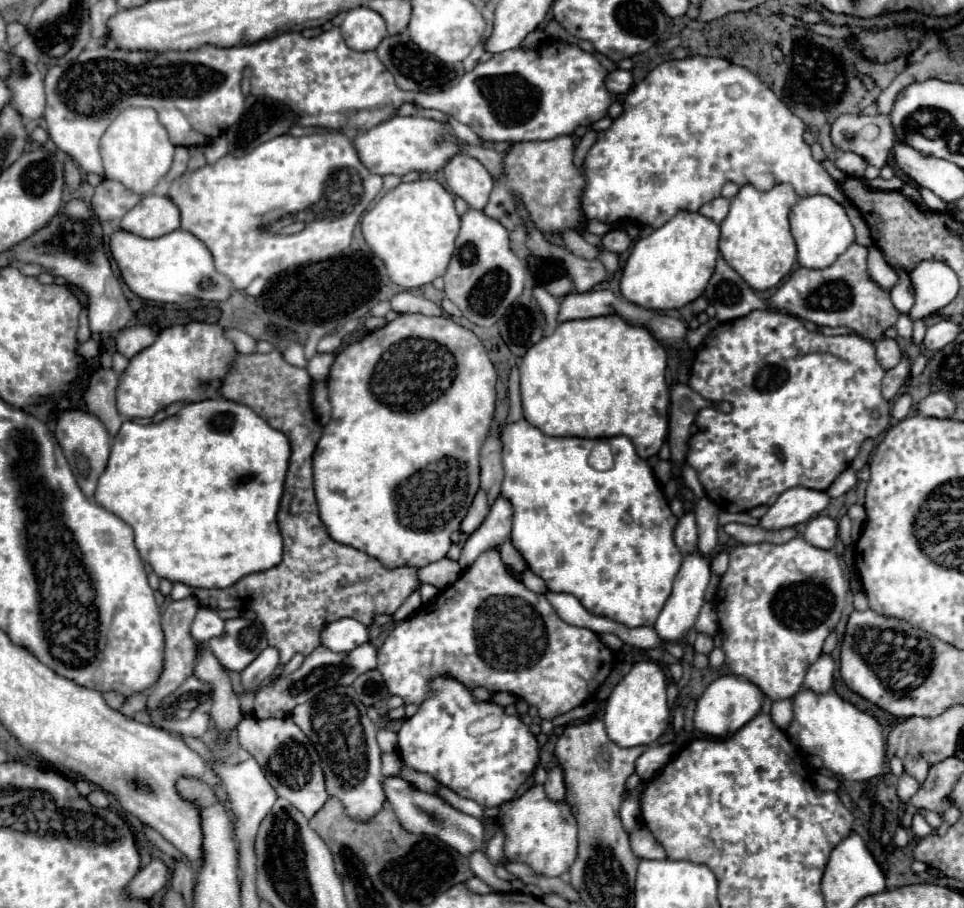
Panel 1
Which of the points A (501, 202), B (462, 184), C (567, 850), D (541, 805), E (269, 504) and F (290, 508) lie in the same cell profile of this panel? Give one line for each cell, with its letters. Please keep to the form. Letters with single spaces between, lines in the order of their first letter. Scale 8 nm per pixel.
A
B
C D
E
F

